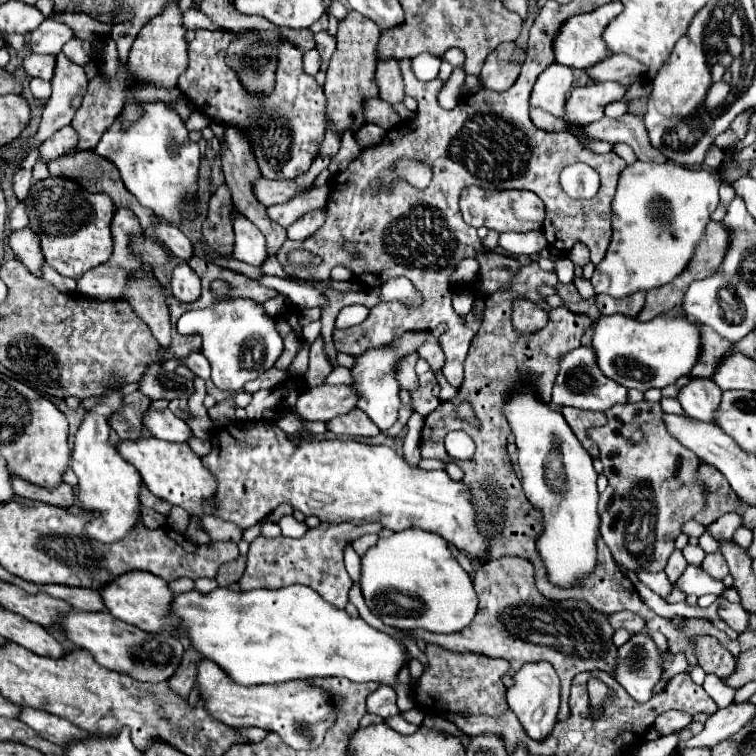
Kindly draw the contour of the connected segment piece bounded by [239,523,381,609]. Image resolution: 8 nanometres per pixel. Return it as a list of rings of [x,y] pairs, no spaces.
[[[321,523],[315,529],[309,529],[303,537],[291,539],[285,535],[263,537],[259,535],[247,553],[247,569],[239,581],[241,591],[251,589],[279,589],[293,583],[301,583],[317,591],[325,601],[333,603],[339,609],[345,609],[349,601],[349,589],[353,587],[351,577],[343,565],[343,551],[347,539],[361,537],[365,533],[379,533],[381,525],[351,525],[351,523]]]

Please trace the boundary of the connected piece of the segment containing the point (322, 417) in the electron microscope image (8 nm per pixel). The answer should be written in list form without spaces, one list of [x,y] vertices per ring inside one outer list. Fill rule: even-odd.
[[[319,385],[311,387],[297,399],[297,413],[305,421],[329,421],[337,415],[347,415],[357,407],[357,391],[349,385]]]

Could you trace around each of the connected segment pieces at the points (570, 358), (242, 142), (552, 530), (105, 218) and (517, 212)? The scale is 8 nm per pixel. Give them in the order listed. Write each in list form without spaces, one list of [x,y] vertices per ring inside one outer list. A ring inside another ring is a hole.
[[[577,347],[571,353],[567,353],[559,361],[559,375],[553,387],[553,399],[555,405],[559,407],[575,407],[581,411],[599,411],[607,413],[615,405],[625,405],[627,403],[627,389],[609,377],[603,377],[601,369],[597,367],[597,357],[591,347]]]
[[[223,125],[225,127],[225,135],[223,135],[223,141],[221,141],[221,159],[223,159],[223,173],[225,173],[225,181],[233,193],[233,201],[237,205],[237,209],[249,219],[253,221],[261,233],[265,235],[267,239],[267,253],[269,255],[277,255],[277,251],[281,249],[281,245],[285,243],[287,239],[287,231],[277,225],[275,221],[271,221],[267,217],[267,207],[261,205],[253,193],[253,187],[255,187],[255,181],[261,177],[261,171],[259,171],[259,165],[255,161],[255,155],[253,155],[253,147],[247,139],[247,133],[243,133],[243,129],[235,129],[235,125]]]
[[[527,383],[511,389],[503,405],[503,415],[511,425],[519,451],[523,491],[545,519],[545,533],[537,541],[539,555],[545,561],[549,581],[559,587],[571,587],[583,575],[591,573],[597,561],[595,539],[599,537],[599,493],[593,459],[571,433],[571,427],[559,411],[559,407],[555,409],[541,401],[537,391]],[[523,419],[533,419],[529,429],[525,429]]]
[[[49,177],[33,185],[31,195],[25,199],[31,229],[39,233],[45,261],[63,277],[79,279],[85,271],[105,263],[111,257],[111,219],[115,207],[103,193],[89,193],[75,181]]]
[[[467,187],[461,193],[459,205],[465,223],[469,223],[471,227],[487,227],[497,233],[537,231],[543,227],[543,219],[545,219],[543,201],[531,191],[485,191],[479,187]]]

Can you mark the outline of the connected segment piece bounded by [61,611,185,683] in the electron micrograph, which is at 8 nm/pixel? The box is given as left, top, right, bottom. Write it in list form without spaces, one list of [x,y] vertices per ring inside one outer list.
[[[73,611],[71,615],[65,615],[61,619],[61,627],[67,631],[67,639],[91,651],[99,665],[117,673],[125,673],[137,681],[149,681],[149,683],[167,681],[181,665],[181,657],[185,651],[179,637],[171,633],[141,631],[135,625],[129,625],[125,621],[111,617],[111,613],[107,611],[103,613]]]

